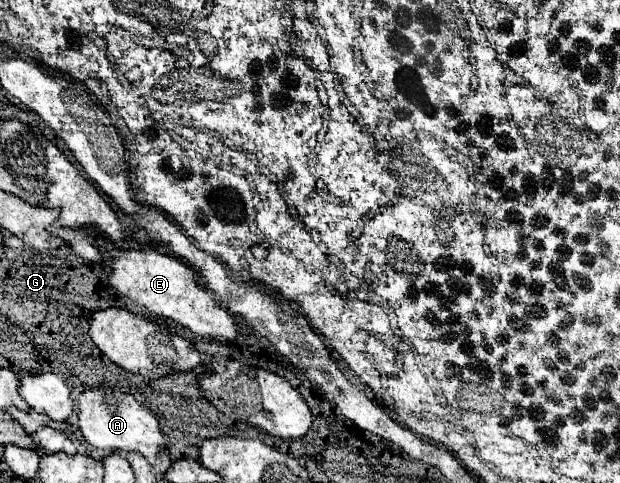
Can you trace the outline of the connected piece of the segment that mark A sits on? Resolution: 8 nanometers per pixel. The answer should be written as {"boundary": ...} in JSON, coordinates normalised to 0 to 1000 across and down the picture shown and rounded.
{"boundary":[[[148,803],[126,820],[126,882],[142,919],[158,932],[177,932],[194,940],[223,936],[248,961],[258,932],[268,932],[268,903],[258,886],[255,861],[223,832],[213,816],[187,816],[181,807]]]}

